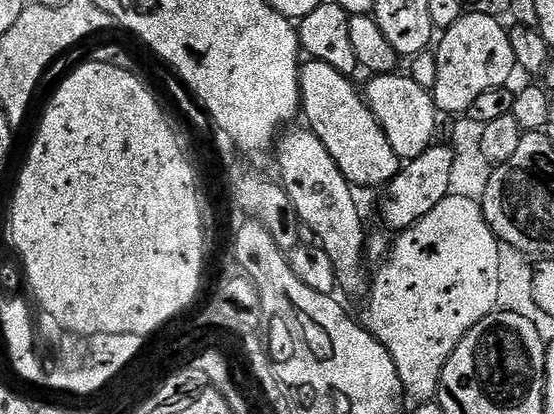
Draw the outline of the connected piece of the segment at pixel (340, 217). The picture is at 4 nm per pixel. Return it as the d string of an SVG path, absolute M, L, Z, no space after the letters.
M308 128L288 130L280 135L275 146L277 166L281 169L279 181L285 187L302 227L308 233L310 230L317 234L316 241L327 252L327 256L331 256L337 277L337 290L350 294L353 298L364 299L371 289L371 274L370 271L365 271L365 226L361 223L361 210L353 199L354 187L345 179L343 172L339 172L339 164L331 160L331 152L323 148L323 140L319 140L319 136L315 136Z

